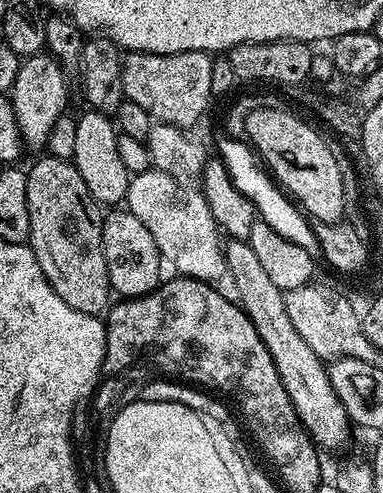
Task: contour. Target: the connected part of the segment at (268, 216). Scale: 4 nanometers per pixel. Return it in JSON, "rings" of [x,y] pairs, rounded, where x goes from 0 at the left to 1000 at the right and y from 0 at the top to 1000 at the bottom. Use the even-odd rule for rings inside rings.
{"rings":[[[577,270],[567,282],[564,312],[593,339],[603,367],[634,396],[645,398],[674,428],[674,438],[702,460],[715,462],[744,485],[757,485],[802,509],[804,515],[830,519],[838,513],[836,493],[825,481],[817,458],[799,434],[726,379],[710,357],[689,343],[679,316],[627,280]]]}

